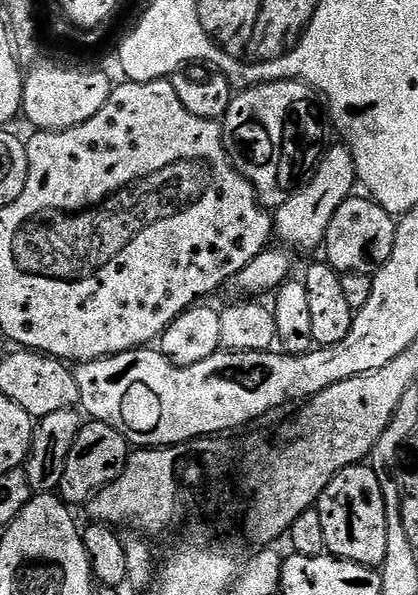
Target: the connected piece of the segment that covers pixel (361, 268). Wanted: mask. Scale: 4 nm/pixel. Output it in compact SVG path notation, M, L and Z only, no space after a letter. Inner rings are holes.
M351 196L341 204L339 211L335 211L335 219L331 219L331 227L327 227L323 246L324 260L342 275L372 275L383 267L383 263L387 263L387 259L391 259L396 234L397 221L394 214L368 196Z

